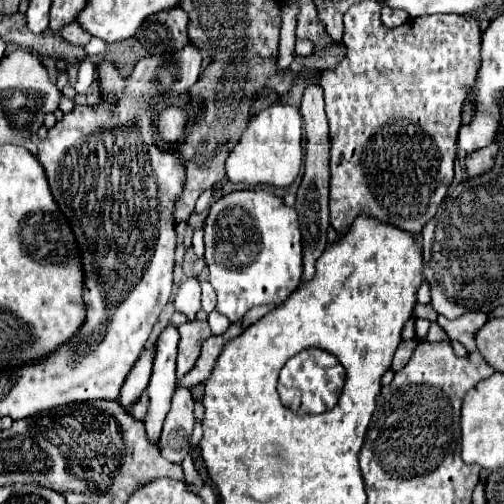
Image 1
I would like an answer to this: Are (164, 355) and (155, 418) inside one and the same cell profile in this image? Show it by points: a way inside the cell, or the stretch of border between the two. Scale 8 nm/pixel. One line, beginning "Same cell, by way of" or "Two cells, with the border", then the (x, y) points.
Same cell, by way of (160, 369)

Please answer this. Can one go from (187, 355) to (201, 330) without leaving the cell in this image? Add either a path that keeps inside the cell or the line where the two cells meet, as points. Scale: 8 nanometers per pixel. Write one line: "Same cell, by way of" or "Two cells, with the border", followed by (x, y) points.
Same cell, by way of (192, 340)

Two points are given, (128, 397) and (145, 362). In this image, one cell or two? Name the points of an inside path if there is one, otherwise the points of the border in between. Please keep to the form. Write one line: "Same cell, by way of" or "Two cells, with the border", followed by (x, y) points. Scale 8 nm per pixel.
Same cell, by way of (137, 380)

